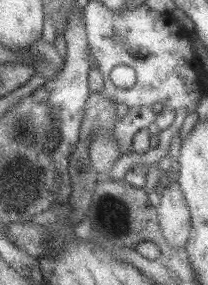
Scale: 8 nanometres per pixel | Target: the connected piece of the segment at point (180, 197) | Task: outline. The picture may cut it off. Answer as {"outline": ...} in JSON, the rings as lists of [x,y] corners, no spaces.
{"outline":[[[171,182],[161,195],[158,206],[159,227],[162,234],[167,238],[168,246],[174,248],[184,248],[188,242],[189,230],[191,229],[191,212],[185,195],[182,193],[178,182]]]}

